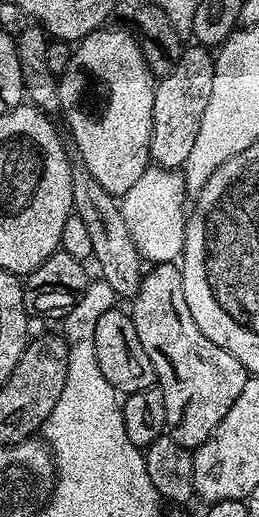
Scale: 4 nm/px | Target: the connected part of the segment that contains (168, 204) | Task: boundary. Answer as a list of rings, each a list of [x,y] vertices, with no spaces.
[[[151,165],[121,197],[119,206],[142,260],[152,264],[178,262],[185,249],[187,192],[182,172]]]

